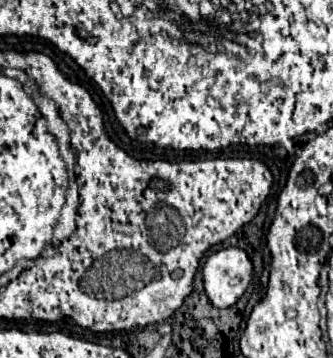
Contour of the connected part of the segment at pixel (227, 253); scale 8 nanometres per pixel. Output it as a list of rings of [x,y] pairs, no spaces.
[[[223,248],[211,254],[203,266],[203,282],[209,302],[217,308],[233,306],[253,278],[251,256],[241,248]]]

